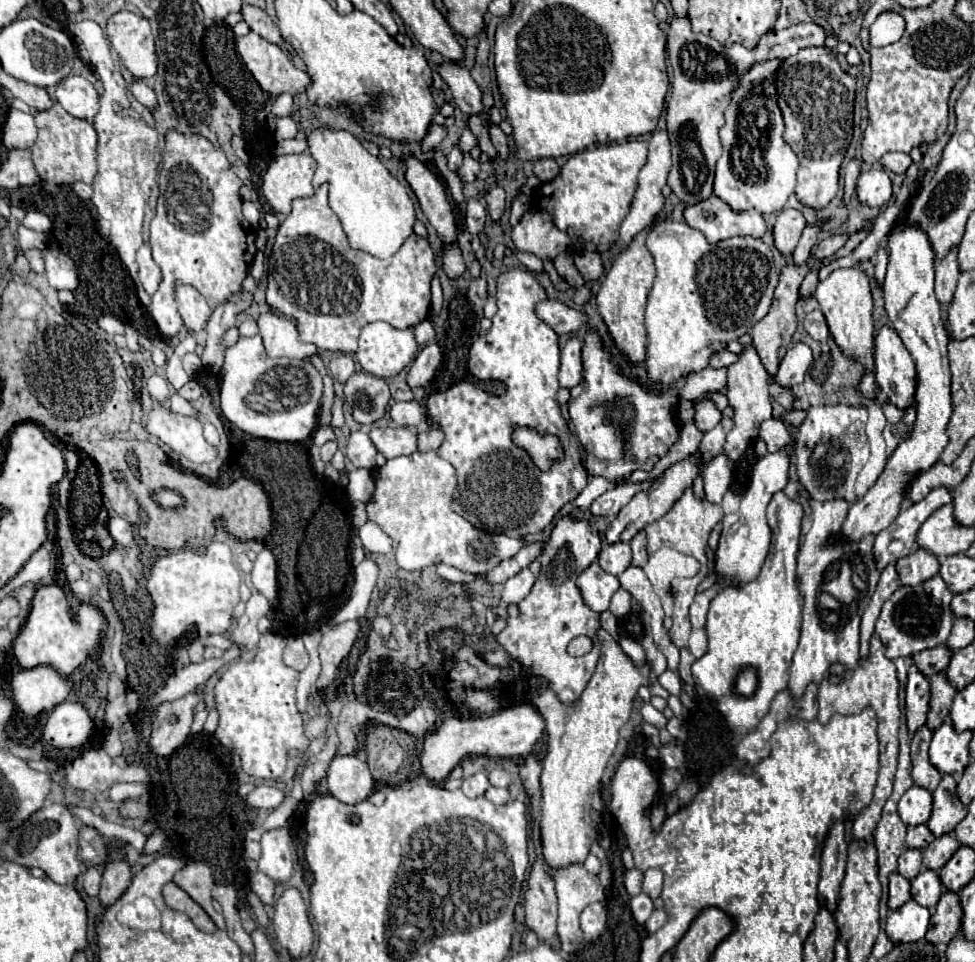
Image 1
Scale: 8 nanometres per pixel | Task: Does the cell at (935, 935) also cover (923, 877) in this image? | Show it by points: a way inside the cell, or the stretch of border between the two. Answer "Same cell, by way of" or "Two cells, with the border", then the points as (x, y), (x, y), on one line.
Two cells, with the border (932, 911), (938, 904), (938, 901), (940, 900), (940, 897), (943, 895), (943, 892), (945, 892), (945, 890)

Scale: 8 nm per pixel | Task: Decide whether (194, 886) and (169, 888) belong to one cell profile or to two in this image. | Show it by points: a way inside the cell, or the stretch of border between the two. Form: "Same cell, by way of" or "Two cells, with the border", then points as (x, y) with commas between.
Two cells, with the border (172, 880), (208, 913), (216, 924), (217, 930)

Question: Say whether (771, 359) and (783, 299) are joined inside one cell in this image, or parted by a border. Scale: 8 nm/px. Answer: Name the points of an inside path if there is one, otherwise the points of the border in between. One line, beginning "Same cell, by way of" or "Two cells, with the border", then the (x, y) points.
Same cell, by way of (773, 334)

